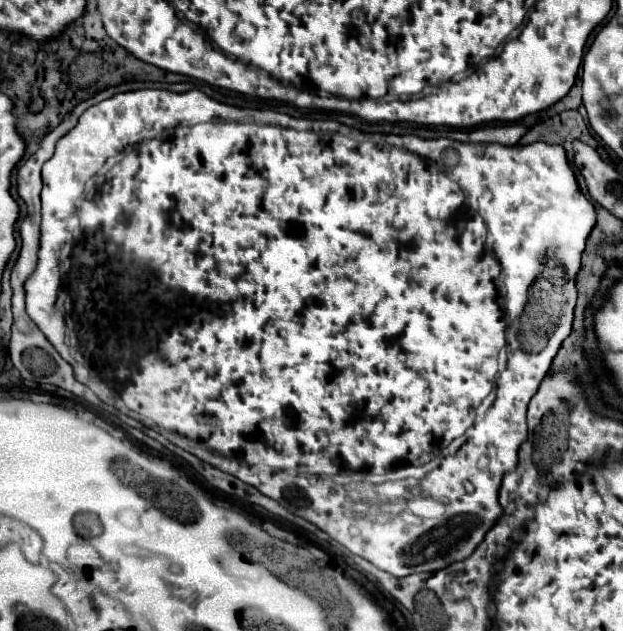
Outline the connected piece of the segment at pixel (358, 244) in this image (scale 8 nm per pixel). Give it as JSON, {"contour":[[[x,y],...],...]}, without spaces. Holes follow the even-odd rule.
{"contour":[[[134,90],[134,92],[124,92],[124,94],[116,94],[116,96],[112,96],[112,98],[108,98],[108,100],[104,100],[104,102],[100,102],[100,104],[96,104],[96,106],[92,106],[92,108],[88,108],[88,110],[86,110],[86,112],[84,112],[84,114],[82,114],[82,116],[80,116],[80,120],[78,120],[78,124],[76,124],[76,126],[74,126],[74,128],[72,128],[72,130],[70,130],[70,132],[68,132],[68,134],[66,134],[66,136],[62,136],[62,138],[60,138],[60,140],[58,140],[58,142],[56,142],[56,152],[54,152],[54,156],[52,156],[52,158],[50,158],[50,160],[48,160],[48,162],[46,162],[46,164],[44,164],[44,166],[42,166],[42,180],[44,180],[44,188],[42,188],[42,224],[40,224],[40,228],[42,228],[42,232],[40,232],[40,250],[38,250],[38,266],[36,266],[36,270],[34,270],[34,272],[32,272],[32,274],[30,274],[30,278],[28,278],[28,280],[26,280],[26,282],[24,282],[24,290],[26,290],[26,312],[28,312],[28,316],[30,316],[30,318],[32,318],[32,320],[34,320],[34,324],[36,324],[36,326],[38,326],[38,328],[40,328],[40,330],[42,330],[42,332],[44,332],[44,336],[46,336],[46,338],[48,338],[48,340],[50,340],[50,342],[52,342],[52,344],[54,344],[54,348],[56,348],[56,350],[58,350],[58,352],[60,352],[60,354],[62,354],[62,326],[64,326],[64,320],[62,320],[62,318],[60,318],[60,316],[58,316],[58,314],[52,314],[52,312],[54,312],[54,304],[56,304],[56,298],[58,298],[58,288],[60,288],[60,274],[58,274],[58,256],[60,256],[60,248],[62,248],[62,246],[64,246],[64,242],[66,242],[66,240],[68,240],[68,230],[66,230],[66,224],[64,224],[64,220],[66,220],[66,218],[68,218],[68,216],[70,216],[70,214],[72,214],[72,212],[74,212],[74,202],[76,202],[76,200],[78,200],[78,198],[80,198],[80,196],[82,196],[82,192],[84,192],[84,186],[86,186],[86,182],[88,182],[88,178],[92,178],[92,176],[94,176],[94,174],[96,174],[96,168],[100,168],[100,166],[102,166],[102,164],[104,164],[104,162],[106,162],[106,160],[108,160],[108,158],[110,158],[110,156],[114,156],[114,154],[116,154],[116,152],[122,152],[122,150],[124,150],[124,148],[126,148],[126,146],[130,146],[130,150],[126,150],[126,154],[124,154],[124,158],[122,158],[122,160],[120,160],[120,162],[116,162],[116,164],[114,164],[114,166],[112,166],[112,168],[110,168],[110,170],[108,170],[108,174],[106,174],[106,180],[104,180],[104,184],[102,184],[102,176],[94,176],[94,186],[92,186],[92,188],[90,188],[90,190],[88,190],[88,192],[86,192],[86,196],[84,196],[84,202],[82,202],[82,208],[80,208],[80,212],[78,212],[78,218],[80,218],[80,238],[78,238],[78,242],[76,242],[76,244],[74,244],[74,248],[72,248],[72,254],[70,254],[70,260],[68,260],[68,262],[66,262],[66,268],[64,268],[64,272],[66,272],[66,274],[64,274],[64,276],[68,276],[68,278],[64,278],[64,282],[66,282],[66,284],[64,284],[64,286],[66,286],[66,292],[68,292],[68,296],[70,296],[70,300],[72,300],[72,308],[70,308],[70,316],[72,316],[72,322],[74,322],[74,328],[76,328],[76,336],[78,336],[78,342],[80,342],[80,350],[82,350],[82,356],[84,356],[84,358],[86,358],[86,362],[90,362],[90,366],[94,366],[94,370],[98,370],[98,376],[102,376],[102,366],[106,366],[106,364],[108,364],[108,362],[118,362],[118,364],[116,364],[116,366],[117,366],[117,367],[116,367],[116,368],[115,368],[115,369],[114,369],[114,371],[113,371],[113,373],[112,373],[112,375],[113,375],[113,377],[115,377],[115,378],[116,378],[116,380],[118,380],[118,384],[120,384],[120,386],[110,386],[110,388],[114,388],[114,390],[116,390],[116,392],[118,392],[118,396],[120,396],[120,400],[122,400],[122,404],[124,404],[124,406],[126,406],[126,408],[128,408],[128,410],[132,410],[132,412],[136,412],[136,414],[140,414],[140,416],[144,416],[144,418],[148,418],[148,420],[150,420],[150,422],[154,422],[154,424],[156,424],[156,426],[158,426],[158,428],[162,428],[162,430],[166,430],[166,432],[178,432],[178,434],[180,434],[180,432],[184,432],[184,434],[182,434],[182,436],[186,436],[186,438],[190,438],[190,440],[192,440],[192,442],[194,442],[194,446],[192,446],[192,448],[190,448],[190,452],[192,452],[192,454],[194,454],[194,456],[198,456],[198,458],[200,458],[200,460],[204,460],[204,462],[208,462],[208,464],[212,464],[212,466],[214,466],[214,468],[220,468],[220,470],[222,470],[222,472],[226,472],[226,474],[232,474],[232,476],[236,476],[236,478],[240,478],[240,480],[242,480],[242,482],[246,482],[246,484],[250,484],[250,486],[254,486],[254,488],[258,488],[258,490],[260,490],[260,492],[262,492],[262,494],[264,494],[264,496],[268,496],[268,498],[272,498],[272,500],[276,500],[276,502],[278,502],[278,504],[280,504],[280,506],[284,506],[284,508],[286,508],[286,510],[288,510],[288,512],[292,512],[292,514],[296,514],[296,516],[300,516],[300,518],[304,518],[304,520],[308,520],[308,522],[312,522],[312,524],[316,524],[316,526],[318,526],[318,528],[320,528],[320,530],[322,530],[322,532],[326,532],[326,534],[328,534],[328,536],[330,536],[330,538],[334,538],[334,540],[336,540],[336,542],[340,542],[340,544],[342,544],[342,546],[346,546],[346,548],[348,548],[348,550],[350,550],[350,552],[352,552],[352,554],[356,554],[356,556],[362,556],[362,558],[366,558],[366,560],[368,560],[368,562],[372,562],[372,564],[374,564],[374,566],[378,566],[378,568],[380,568],[380,570],[384,570],[384,572],[390,572],[390,574],[392,574],[392,576],[398,576],[398,578],[402,578],[402,576],[410,576],[410,574],[418,574],[418,572],[438,572],[438,570],[442,570],[442,568],[446,568],[446,566],[450,566],[450,564],[454,564],[454,562],[460,562],[460,560],[466,560],[466,558],[468,558],[468,556],[470,556],[470,554],[472,554],[472,552],[474,552],[474,550],[476,550],[476,546],[478,546],[478,544],[480,544],[480,542],[482,542],[482,540],[484,540],[484,536],[486,536],[486,534],[488,534],[488,530],[490,530],[490,528],[492,528],[492,526],[494,526],[494,524],[496,524],[496,522],[498,522],[498,520],[500,520],[500,516],[502,516],[502,506],[500,506],[500,502],[498,502],[498,494],[494,494],[494,482],[500,482],[500,484],[502,484],[502,478],[504,478],[504,474],[508,474],[508,472],[514,472],[514,470],[516,470],[516,466],[518,466],[518,448],[520,448],[520,444],[522,444],[522,442],[526,442],[526,440],[528,440],[528,428],[526,428],[526,410],[528,410],[528,402],[530,402],[530,398],[532,398],[532,396],[534,396],[534,392],[536,392],[536,390],[538,390],[538,386],[540,386],[540,382],[542,382],[542,380],[544,380],[544,376],[546,376],[546,374],[548,374],[548,370],[550,370],[550,366],[552,366],[552,360],[554,360],[554,356],[556,356],[556,352],[558,352],[558,350],[560,350],[560,344],[562,344],[562,340],[564,340],[564,338],[566,338],[566,336],[568,336],[568,334],[570,334],[570,328],[572,328],[572,310],[574,310],[574,304],[576,304],[576,274],[578,274],[578,270],[580,270],[580,256],[582,256],[582,250],[584,250],[584,246],[586,246],[586,238],[588,238],[588,234],[590,234],[590,230],[592,230],[592,228],[594,228],[594,222],[596,222],[596,210],[594,210],[594,206],[592,206],[592,202],[590,202],[590,200],[588,200],[588,198],[586,198],[586,196],[584,196],[584,194],[582,194],[582,192],[580,192],[580,188],[578,188],[578,182],[576,182],[576,176],[574,176],[574,172],[572,172],[572,168],[570,168],[570,164],[568,164],[568,160],[566,160],[566,152],[564,152],[564,150],[562,150],[562,148],[560,148],[560,146],[552,146],[552,144],[546,144],[546,142],[534,142],[534,144],[528,144],[528,146],[510,146],[510,148],[508,148],[508,146],[500,146],[500,144],[462,144],[462,142],[454,142],[454,140],[448,140],[448,138],[440,138],[440,140],[422,140],[422,138],[418,138],[418,136],[402,136],[402,138],[400,138],[400,136],[384,136],[384,140],[386,140],[386,142],[390,142],[390,144],[394,144],[394,146],[390,146],[390,144],[376,144],[376,142],[356,142],[356,140],[352,140],[352,138],[346,138],[346,136],[342,136],[342,134],[348,134],[348,132],[346,132],[346,128],[342,128],[342,126],[340,126],[340,124],[330,124],[330,130],[322,130],[322,132],[314,132],[314,130],[306,130],[306,132],[300,132],[300,130],[294,130],[294,128],[286,128],[286,126],[284,126],[284,128],[282,128],[282,124],[280,124],[280,122],[272,122],[272,120],[268,120],[268,118],[266,118],[266,120],[264,120],[264,114],[262,114],[262,112],[256,112],[256,110],[244,110],[244,108],[234,108],[234,106],[226,106],[226,104],[220,104],[220,102],[216,102],[216,100],[212,100],[212,98],[208,98],[208,96],[206,96],[206,94],[204,94],[204,92],[200,92],[200,90],[190,90],[190,92],[182,92],[182,94],[176,94],[176,92],[168,92],[168,90]],[[462,190],[464,190],[464,192],[468,192],[468,196],[470,196],[470,198],[472,198],[472,200],[476,200],[476,202],[478,202],[478,212],[480,212],[480,214],[482,214],[482,218],[484,218],[484,222],[486,222],[486,226],[488,226],[488,229],[487,229],[487,238],[486,238],[486,228],[484,228],[484,226],[476,226],[476,222],[474,222],[474,220],[472,220],[472,218],[474,218],[474,216],[470,216],[470,218],[466,218],[466,220],[468,220],[468,234],[466,234],[466,230],[464,230],[464,228],[466,228],[466,226],[464,226],[464,210],[462,210],[462,208],[464,208],[464,204],[466,204],[466,196],[464,196],[464,192],[462,192]],[[450,208],[452,208],[452,232],[454,232],[454,234],[452,234],[452,244],[450,244]],[[493,245],[494,245],[494,252],[496,252],[496,256],[498,256],[498,260],[500,260],[500,262],[498,262],[498,260],[496,260],[496,258],[494,258],[494,254],[492,254],[492,252],[490,252],[490,250],[488,250],[488,248],[487,248],[487,247],[490,247],[490,246],[493,246]],[[500,264],[502,264],[502,270],[504,270],[504,276],[506,276],[506,280],[504,280],[504,282],[506,282],[506,298],[508,298],[508,302],[510,302],[510,314],[506,314],[506,316],[510,316],[510,330],[514,330],[514,322],[516,322],[516,326],[518,326],[518,328],[520,328],[520,330],[522,330],[522,332],[524,332],[524,336],[526,336],[526,338],[546,338],[546,318],[542,318],[542,310],[558,310],[558,302],[560,302],[560,300],[562,300],[562,286],[564,286],[564,284],[566,284],[566,292],[568,292],[568,294],[566,294],[566,306],[562,306],[562,322],[558,322],[558,330],[554,330],[554,334],[550,334],[550,338],[546,338],[546,346],[542,346],[542,350],[538,350],[538,354],[526,354],[526,350],[522,350],[522,346],[518,346],[518,338],[510,338],[510,350],[508,350],[508,366],[506,366],[506,334],[504,334],[504,332],[506,332],[506,322],[504,322],[504,312],[502,312],[502,308],[500,308],[500,306],[498,306],[498,302],[496,302],[496,286],[494,286],[494,280],[496,280],[496,278],[498,278],[498,274],[500,274]],[[114,346],[116,346],[116,348],[120,348],[120,350],[114,350],[114,352],[118,352],[118,354],[120,354],[120,358],[114,358],[114,360],[108,360],[108,356],[106,356],[106,354],[104,354],[104,352],[102,352],[102,348],[114,348]],[[495,392],[496,392],[496,400],[494,400],[494,404],[492,404],[492,408],[490,408],[490,410],[488,410],[488,414],[486,414],[486,416],[484,416],[484,420],[480,420],[480,422],[478,422],[478,424],[474,424],[474,430],[468,430],[468,428],[470,428],[470,426],[472,426],[472,420],[474,420],[474,416],[476,416],[476,408],[478,408],[478,404],[480,404],[480,402],[482,402],[482,400],[484,400],[484,398],[486,398],[486,396],[488,396],[488,394],[490,394],[490,393],[492,393],[492,394],[493,394],[493,393],[494,393],[494,394],[495,394]],[[464,430],[468,430],[468,432],[466,432],[466,442],[464,442],[464,444],[462,444],[462,446],[460,446],[460,450],[458,450],[458,452],[456,452],[456,454],[452,454],[452,456],[446,456],[446,458],[444,458],[444,460],[442,460],[442,464],[440,464],[440,466],[438,466],[438,468],[436,468],[436,470],[432,470],[432,472],[430,472],[430,474],[428,474],[428,478],[424,478],[424,490],[426,490],[426,492],[428,492],[428,494],[432,494],[432,498],[438,498],[438,500],[440,500],[440,498],[442,498],[442,500],[444,500],[444,498],[446,498],[446,496],[448,496],[448,498],[446,498],[446,500],[448,500],[448,504],[446,504],[446,514],[444,514],[444,516],[442,516],[442,518],[434,518],[434,520],[424,520],[424,522],[422,522],[422,524],[418,524],[418,526],[414,526],[414,524],[400,524],[400,528],[398,528],[398,530],[396,530],[396,532],[394,532],[394,528],[392,528],[392,526],[394,526],[394,524],[392,524],[392,520],[388,520],[388,522],[376,522],[376,520],[372,520],[372,518],[368,518],[368,516],[364,516],[364,514],[358,514],[358,512],[354,512],[354,502],[352,502],[352,500],[350,500],[350,496],[348,496],[348,494],[346,494],[346,488],[344,488],[344,486],[340,486],[340,484],[336,484],[336,482],[328,482],[328,478],[320,478],[320,476],[330,476],[330,474],[336,474],[336,472],[340,472],[340,470],[366,470],[366,472],[372,472],[372,474],[386,474],[386,472],[390,472],[390,470],[394,470],[394,468],[398,468],[398,466],[422,466],[422,464],[426,464],[426,462],[430,462],[430,460],[432,460],[432,458],[434,458],[434,456],[436,456],[436,454],[438,454],[438,450],[440,450],[440,448],[442,448],[442,446],[446,446],[446,444],[450,444],[450,442],[452,442],[452,440],[454,440],[454,438],[458,438],[458,436],[462,436],[462,434],[464,434]],[[468,472],[470,472],[470,474],[472,474],[472,482],[482,482],[482,486],[478,486],[478,490],[476,490],[476,486],[474,486],[474,492],[472,492],[472,494],[468,494],[468,492],[466,492],[466,490],[464,490],[464,480],[468,480]]]}

